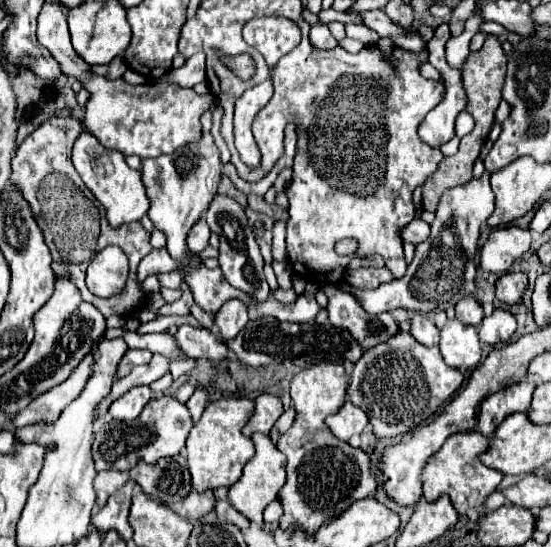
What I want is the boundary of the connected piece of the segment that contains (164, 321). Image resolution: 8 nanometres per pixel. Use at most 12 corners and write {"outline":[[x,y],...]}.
{"outline":[[191,314],[159,315],[153,325],[141,325],[139,333],[159,333],[169,325],[202,327]]}

